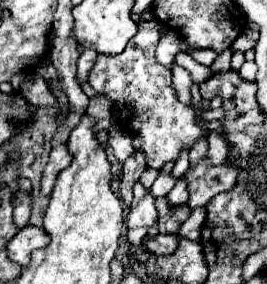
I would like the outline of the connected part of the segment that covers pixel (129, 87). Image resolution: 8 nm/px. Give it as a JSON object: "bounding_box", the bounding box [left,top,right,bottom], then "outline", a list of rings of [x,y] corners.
{"bounding_box":[88,21,208,169],"outline":[[[140,21],[138,33],[132,37],[126,51],[116,57],[98,55],[98,61],[88,77],[88,83],[98,93],[112,99],[118,125],[126,129],[126,133],[132,137],[134,149],[144,153],[146,163],[152,169],[162,169],[164,163],[176,161],[182,147],[192,147],[202,135],[208,135],[208,131],[196,123],[196,111],[176,99],[172,71],[164,69],[154,57],[158,29],[158,21]]]}

